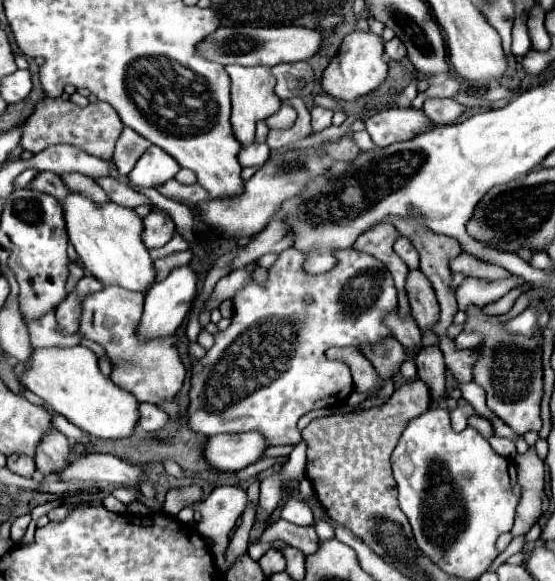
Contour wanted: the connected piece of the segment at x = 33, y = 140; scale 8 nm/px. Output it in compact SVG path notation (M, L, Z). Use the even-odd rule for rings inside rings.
M41 97L35 105L33 115L23 125L23 135L21 135L19 145L31 153L39 153L47 145L69 143L69 145L75 145L99 159L111 159L113 145L115 145L117 137L121 135L123 127L125 125L121 123L117 111L109 103L97 101L87 107L79 107L73 101L65 101L61 97L57 97L57 99Z

